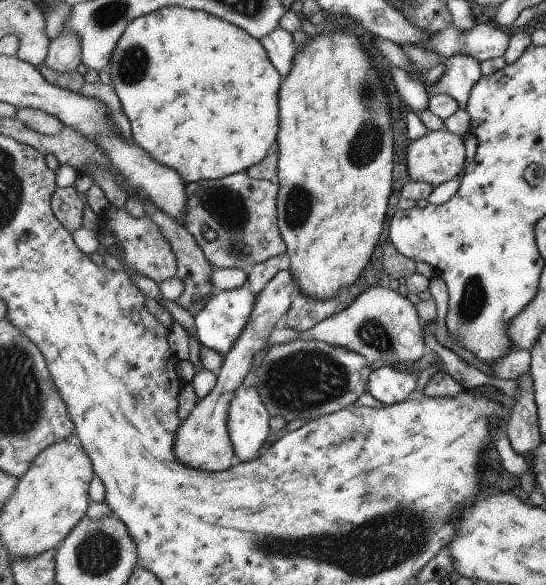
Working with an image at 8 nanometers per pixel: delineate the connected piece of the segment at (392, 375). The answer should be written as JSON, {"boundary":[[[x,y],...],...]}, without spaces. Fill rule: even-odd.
{"boundary":[[[389,366],[374,369],[369,375],[367,392],[383,405],[393,405],[417,395],[417,373],[408,373]]]}

